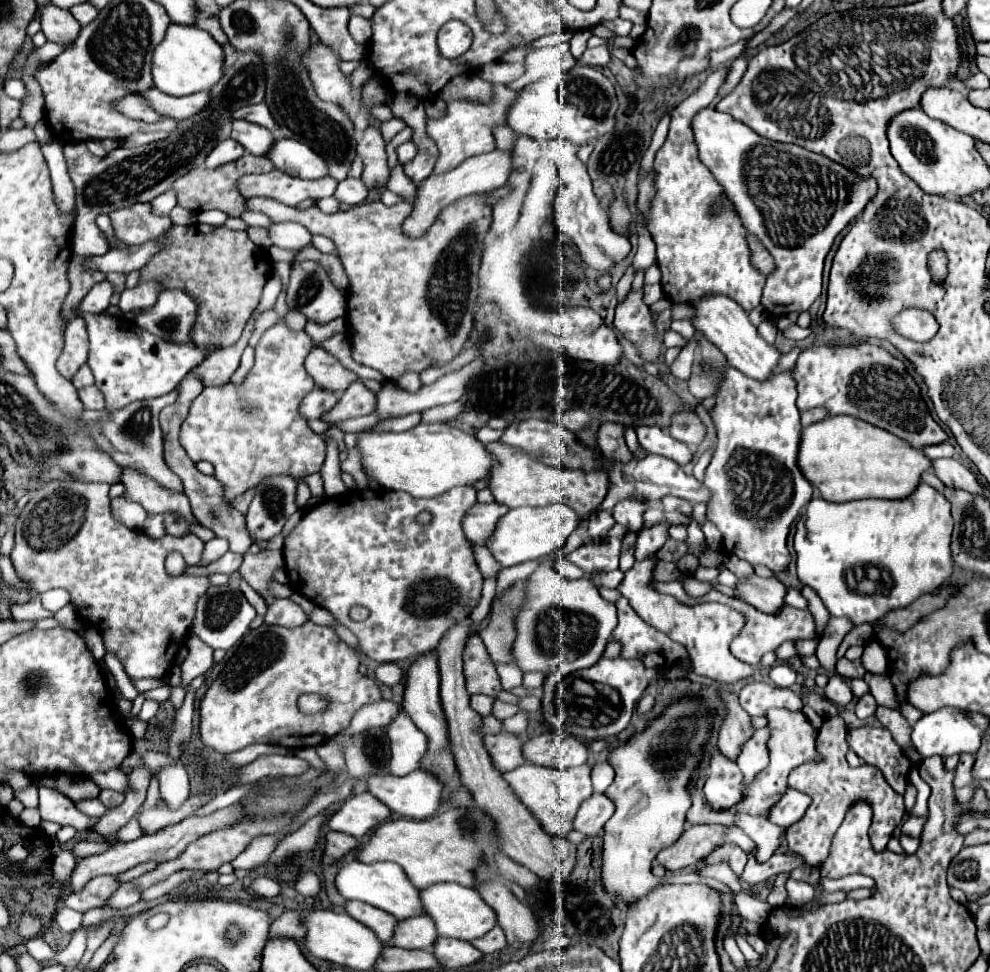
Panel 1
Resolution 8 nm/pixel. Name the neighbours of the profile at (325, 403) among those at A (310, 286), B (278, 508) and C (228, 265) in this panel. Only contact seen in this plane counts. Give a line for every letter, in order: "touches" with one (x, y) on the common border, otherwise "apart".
A: apart
B: apart
C: apart

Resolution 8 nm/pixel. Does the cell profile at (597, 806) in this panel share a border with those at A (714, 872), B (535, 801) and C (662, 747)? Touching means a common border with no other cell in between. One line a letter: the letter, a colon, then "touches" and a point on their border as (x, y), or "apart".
A: apart
B: touches (577, 809)
C: touches (611, 814)

